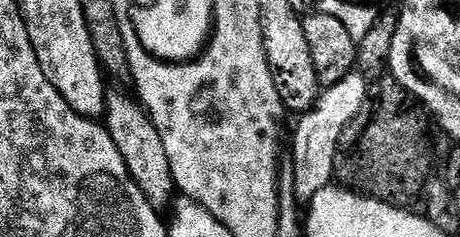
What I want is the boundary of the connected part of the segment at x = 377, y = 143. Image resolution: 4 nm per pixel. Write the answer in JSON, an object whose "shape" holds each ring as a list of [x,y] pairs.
{"shape":[[[384,76],[372,81],[369,86],[369,110],[371,119],[359,138],[359,143],[348,152],[339,156],[335,161],[335,178],[340,187],[354,190],[356,194],[364,194],[378,202],[390,206],[410,207],[415,197],[426,191],[431,174],[431,138],[427,135],[428,115],[414,94],[408,92],[397,79]]]}

